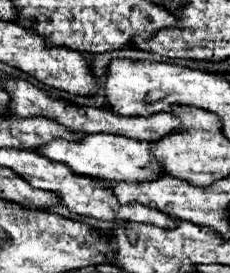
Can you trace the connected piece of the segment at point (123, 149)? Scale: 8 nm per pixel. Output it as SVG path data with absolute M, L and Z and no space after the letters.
M76 133L76 141L68 139L52 139L46 145L40 145L32 151L38 155L44 155L52 161L68 165L74 173L94 177L94 179L106 179L106 181L150 181L160 177L160 167L150 155L150 143L148 141L136 141L128 137L116 137L112 133Z

